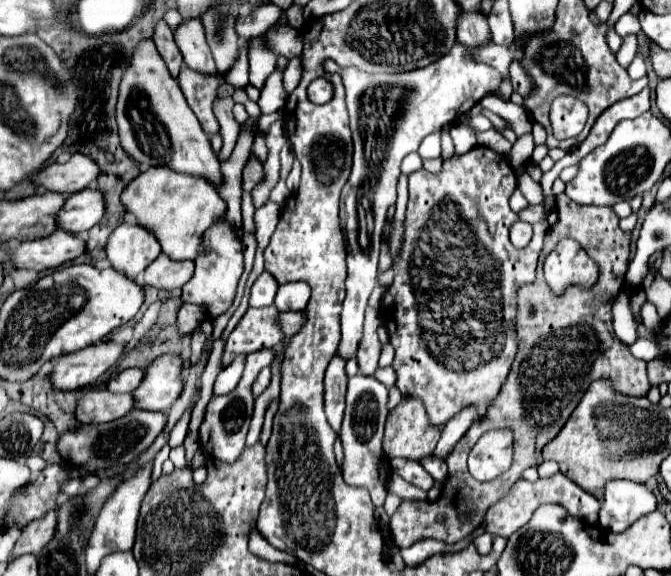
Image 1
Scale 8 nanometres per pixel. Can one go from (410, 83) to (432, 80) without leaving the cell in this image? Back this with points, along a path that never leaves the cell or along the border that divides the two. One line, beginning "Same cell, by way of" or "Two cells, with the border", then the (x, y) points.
Same cell, by way of (422, 82)

